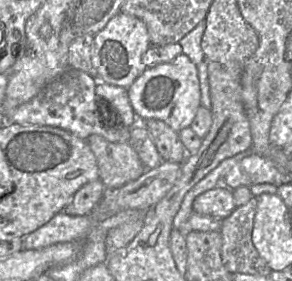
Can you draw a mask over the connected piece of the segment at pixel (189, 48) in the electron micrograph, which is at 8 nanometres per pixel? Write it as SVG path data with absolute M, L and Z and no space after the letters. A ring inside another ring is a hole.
M202 20L194 29L186 34L179 43L186 54L195 64L198 74L201 77L203 99L206 108L211 107L209 81L207 72L206 57L202 49L202 38L206 29L206 21Z

